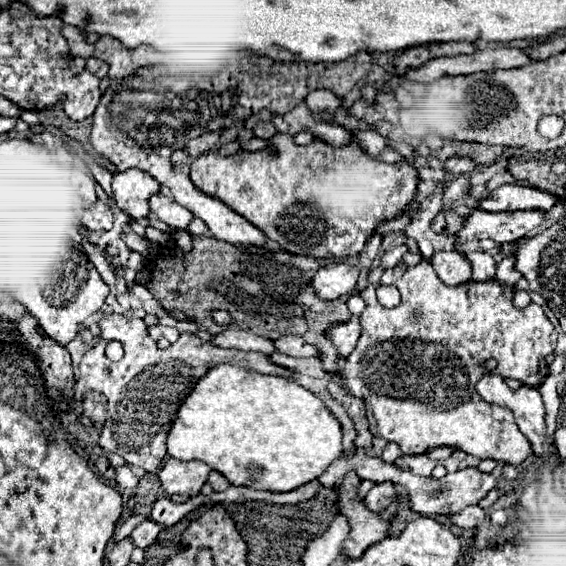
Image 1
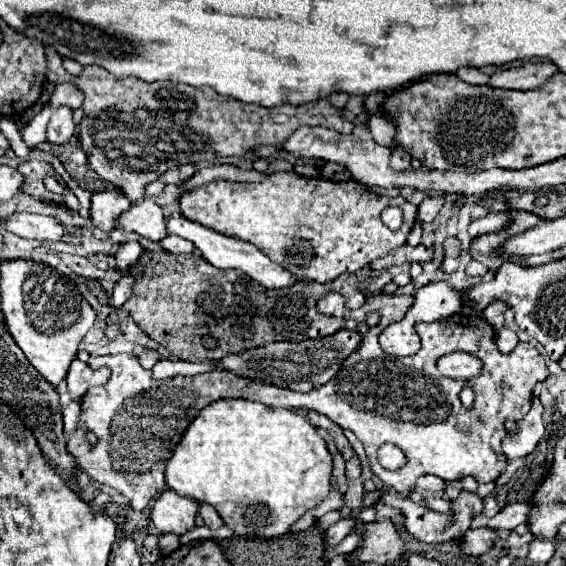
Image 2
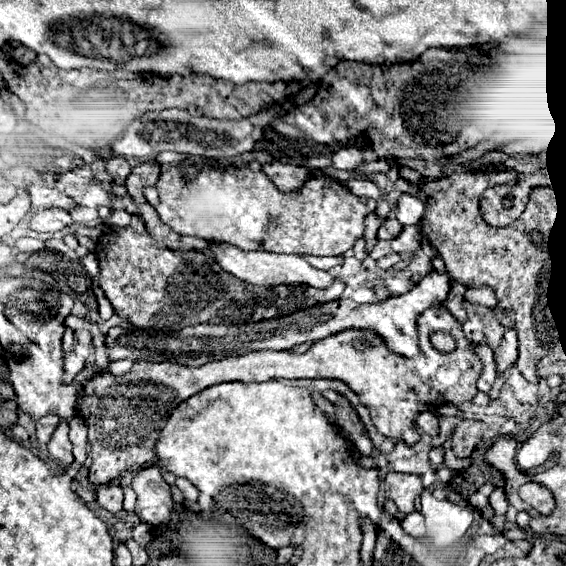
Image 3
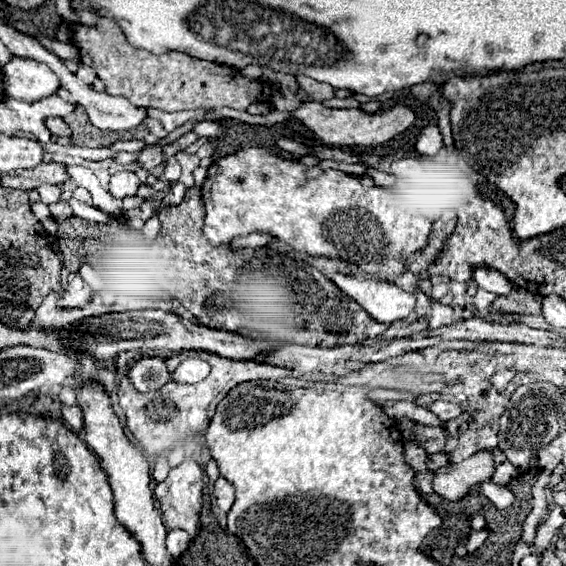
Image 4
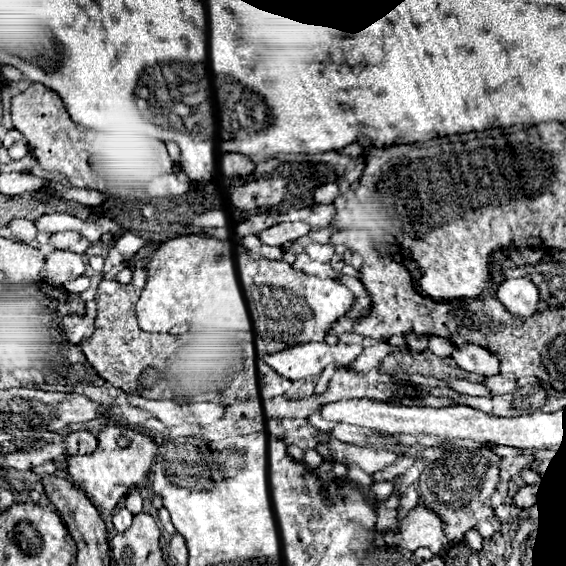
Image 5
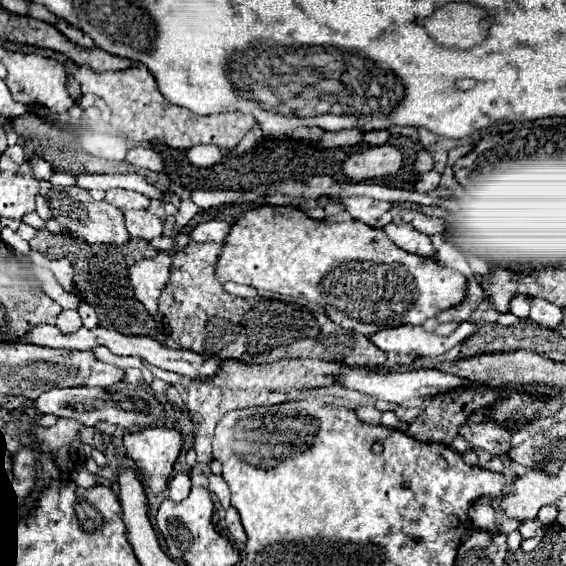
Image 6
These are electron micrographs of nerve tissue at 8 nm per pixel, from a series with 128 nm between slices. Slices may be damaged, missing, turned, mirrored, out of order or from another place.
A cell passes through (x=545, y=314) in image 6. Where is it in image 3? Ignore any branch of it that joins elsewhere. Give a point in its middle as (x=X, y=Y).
(x=507, y=354)

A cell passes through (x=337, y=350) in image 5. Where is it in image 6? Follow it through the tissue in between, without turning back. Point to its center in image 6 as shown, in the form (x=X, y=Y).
(x=414, y=341)

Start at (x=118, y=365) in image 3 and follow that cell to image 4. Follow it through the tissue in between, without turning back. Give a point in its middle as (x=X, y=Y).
(x=149, y=375)

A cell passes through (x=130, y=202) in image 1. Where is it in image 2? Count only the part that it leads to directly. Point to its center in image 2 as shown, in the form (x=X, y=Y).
(x=106, y=206)

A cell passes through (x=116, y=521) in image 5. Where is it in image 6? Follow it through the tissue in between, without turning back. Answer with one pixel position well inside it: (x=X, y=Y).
(x=182, y=486)

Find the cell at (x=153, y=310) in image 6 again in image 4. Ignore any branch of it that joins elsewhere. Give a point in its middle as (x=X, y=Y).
(x=151, y=230)

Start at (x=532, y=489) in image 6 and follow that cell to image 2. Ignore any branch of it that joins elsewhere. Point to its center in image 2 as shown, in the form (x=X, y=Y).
(x=382, y=544)

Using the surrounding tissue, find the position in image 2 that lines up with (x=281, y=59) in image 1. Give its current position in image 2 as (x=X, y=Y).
(x=270, y=96)

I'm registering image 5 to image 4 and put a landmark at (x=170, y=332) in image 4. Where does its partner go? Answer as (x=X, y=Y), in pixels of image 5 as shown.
(x=103, y=409)

